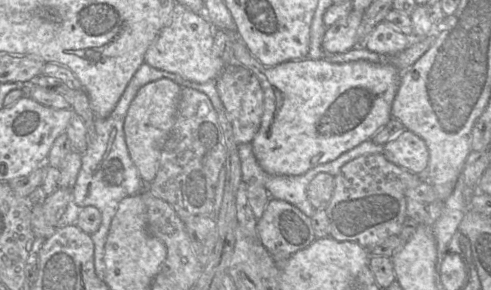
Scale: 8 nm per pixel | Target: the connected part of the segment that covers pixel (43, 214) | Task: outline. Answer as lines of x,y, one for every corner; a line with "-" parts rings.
59,187
55,192
47,195
41,205
34,205
31,225
36,236
48,239
57,229
76,225
76,217
80,207
73,201
72,192

